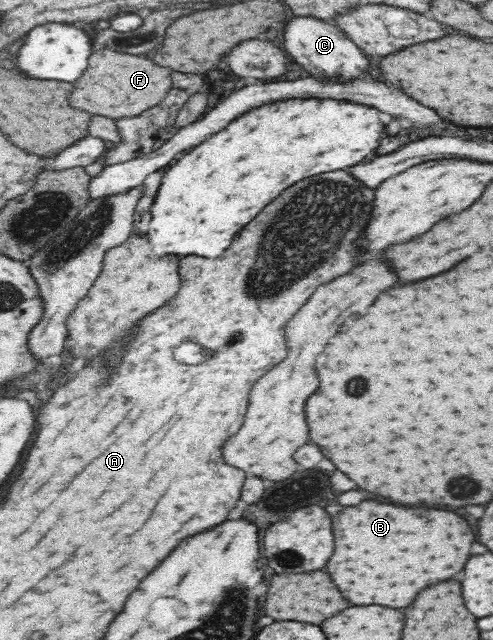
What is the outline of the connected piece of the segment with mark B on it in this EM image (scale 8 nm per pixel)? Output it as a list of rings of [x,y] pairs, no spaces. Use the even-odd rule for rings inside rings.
[[[371,500],[361,502],[361,506],[345,508],[337,518],[333,518],[333,534],[335,554],[327,562],[327,572],[341,590],[343,598],[357,606],[379,604],[407,608],[423,588],[449,580],[453,574],[459,574],[465,562],[469,560],[473,544],[471,526],[453,512],[429,508],[403,508]]]

